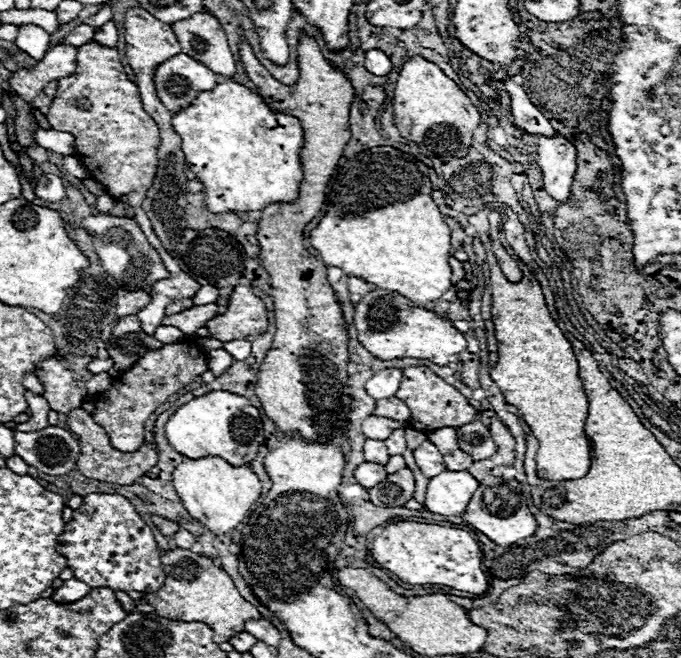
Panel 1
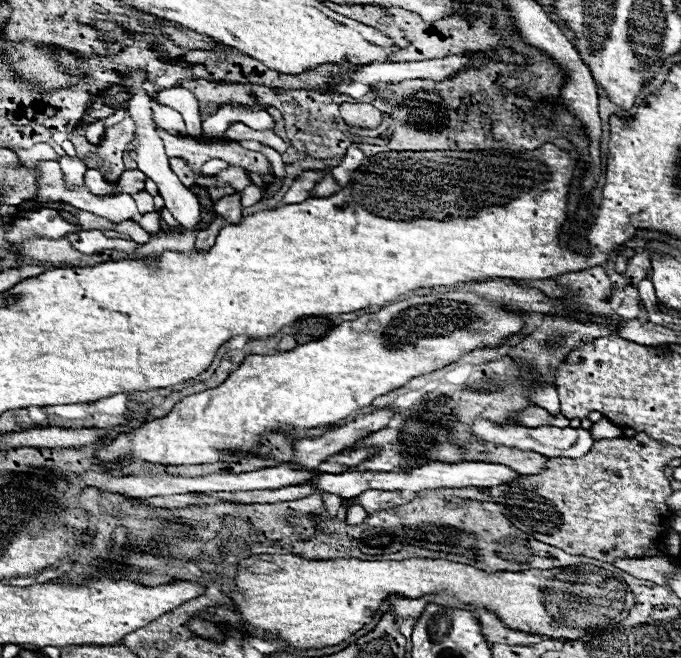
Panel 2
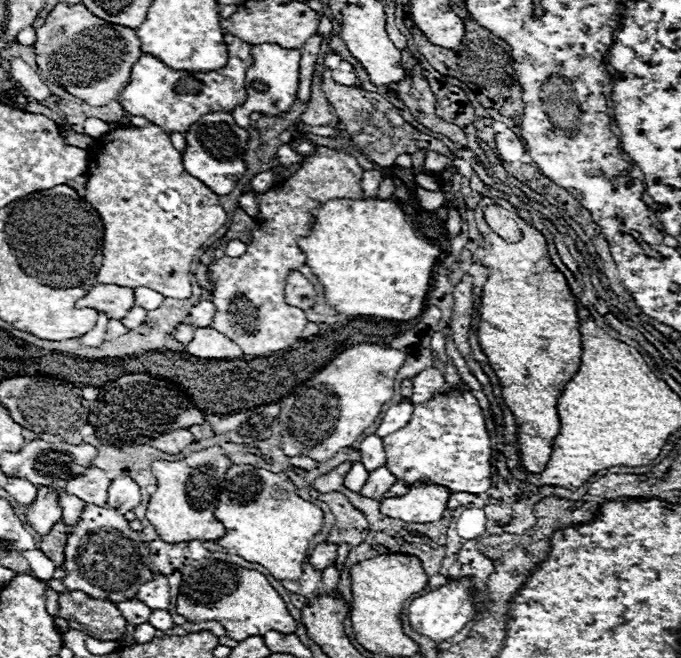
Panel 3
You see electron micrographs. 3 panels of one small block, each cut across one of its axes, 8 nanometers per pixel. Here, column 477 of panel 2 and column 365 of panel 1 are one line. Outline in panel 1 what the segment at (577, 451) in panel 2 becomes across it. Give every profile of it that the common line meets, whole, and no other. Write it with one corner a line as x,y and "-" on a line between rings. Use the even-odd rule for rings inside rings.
370,416
362,424
364,436
372,438
372,440
386,440
392,434
392,430
396,430
396,428
404,428
404,424
394,422
390,418
380,418
380,416

